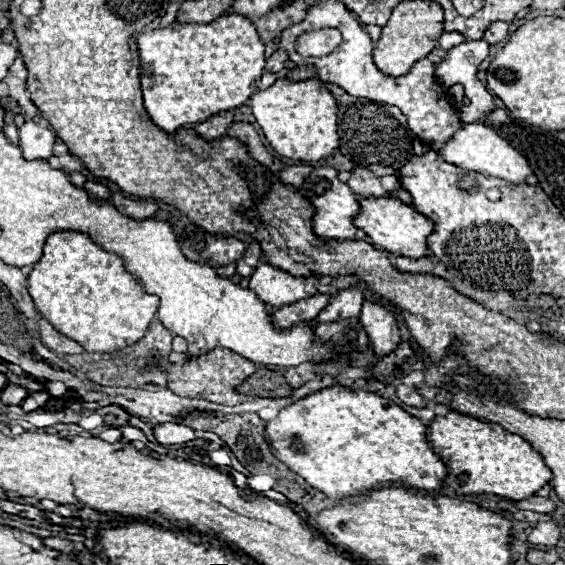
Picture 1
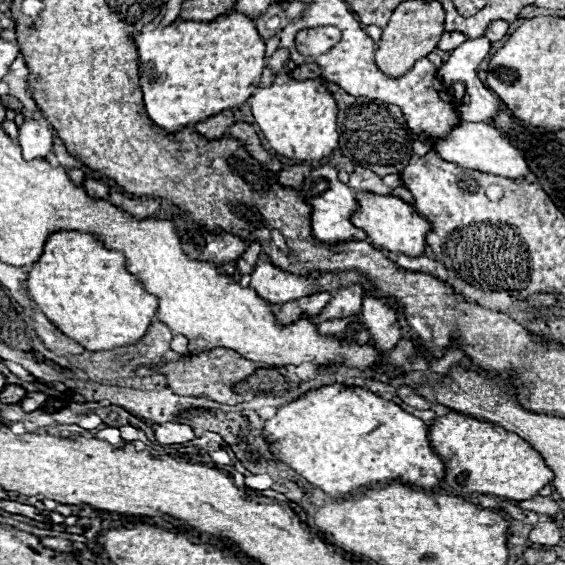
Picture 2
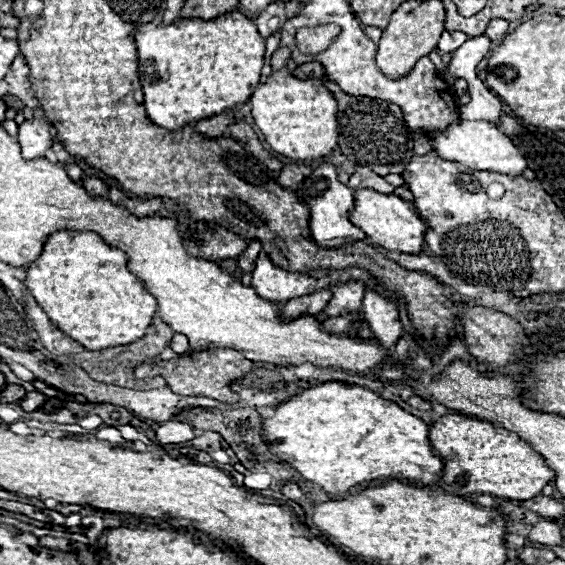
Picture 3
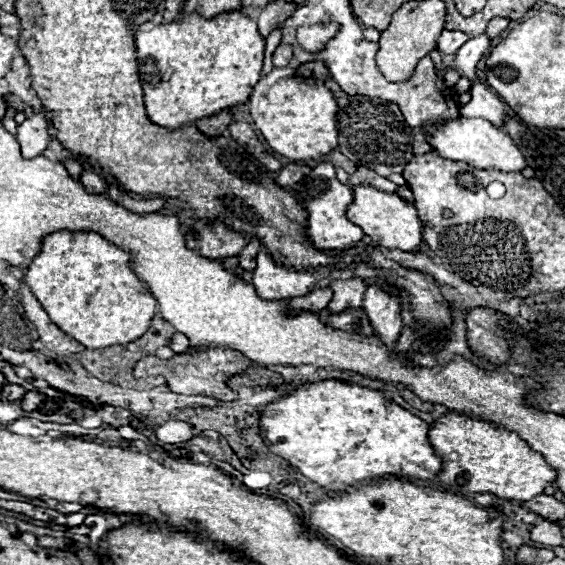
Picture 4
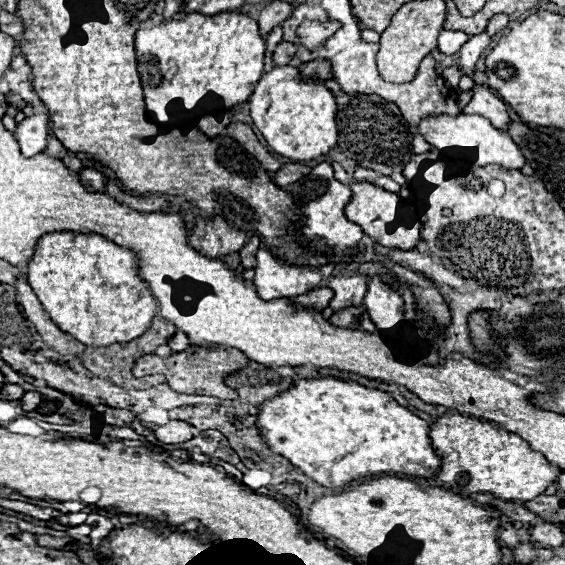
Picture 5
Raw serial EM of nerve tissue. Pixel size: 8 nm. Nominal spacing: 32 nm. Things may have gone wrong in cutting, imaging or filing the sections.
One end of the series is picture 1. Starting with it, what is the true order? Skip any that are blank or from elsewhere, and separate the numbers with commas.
1, 2, 3, 4, 5

